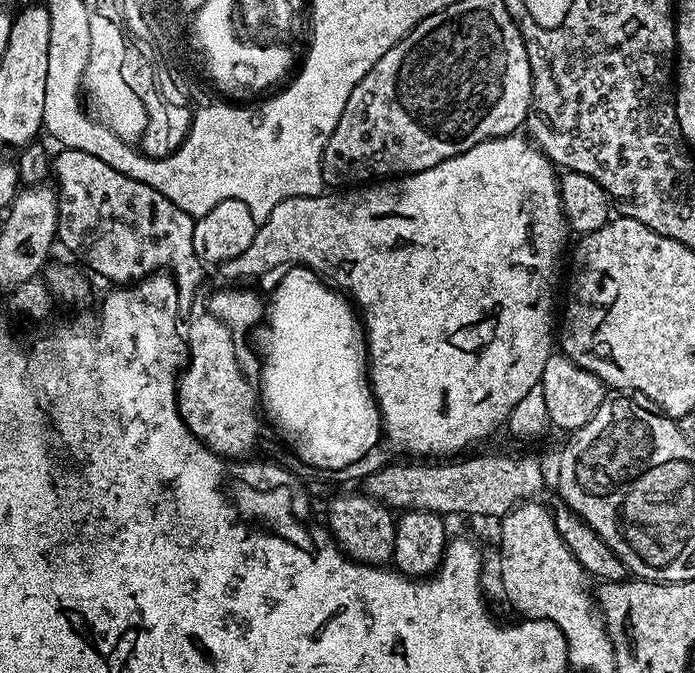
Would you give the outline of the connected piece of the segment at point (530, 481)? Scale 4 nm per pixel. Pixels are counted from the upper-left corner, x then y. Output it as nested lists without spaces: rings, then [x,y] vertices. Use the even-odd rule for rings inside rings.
[[[467,456],[453,459],[451,462],[408,462],[412,464],[389,462],[366,479],[367,495],[373,496],[379,504],[393,510],[439,512],[445,518],[451,516],[503,518],[521,502],[539,497],[539,492],[544,488],[544,468],[532,456]]]

